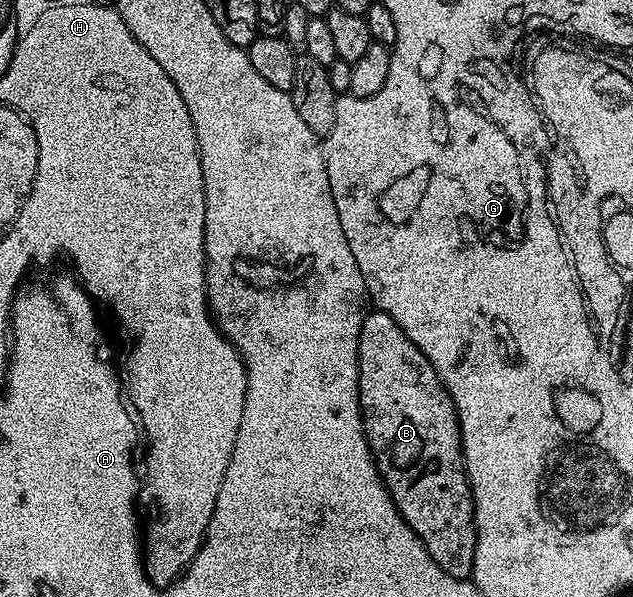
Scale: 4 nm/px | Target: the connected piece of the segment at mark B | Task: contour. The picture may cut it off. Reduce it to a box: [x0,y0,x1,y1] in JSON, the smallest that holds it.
[358,312,478,579]

